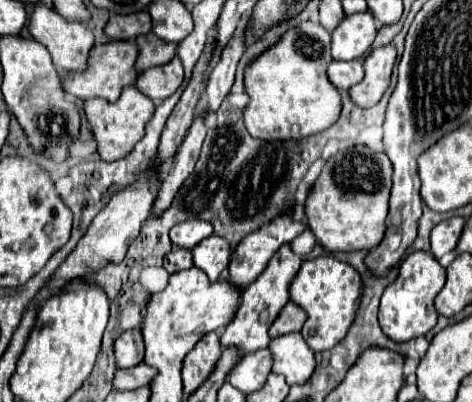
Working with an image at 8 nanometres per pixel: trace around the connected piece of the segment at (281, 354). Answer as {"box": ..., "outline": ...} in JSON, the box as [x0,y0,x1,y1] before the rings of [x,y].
{"box":[269,333,315,385],"outline":[[[301,333],[281,335],[271,339],[269,351],[273,355],[273,373],[279,373],[287,379],[289,385],[305,383],[313,369],[315,369],[315,357],[313,351],[307,347]]]}

